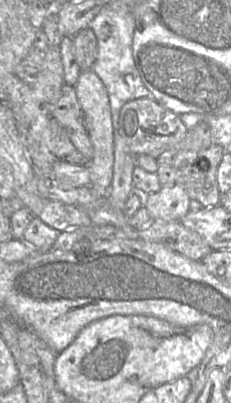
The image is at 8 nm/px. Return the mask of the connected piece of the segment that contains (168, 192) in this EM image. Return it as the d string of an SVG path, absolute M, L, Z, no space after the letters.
M174 183L162 186L155 193L144 197L144 206L153 219L180 221L190 210L190 200L186 190Z

